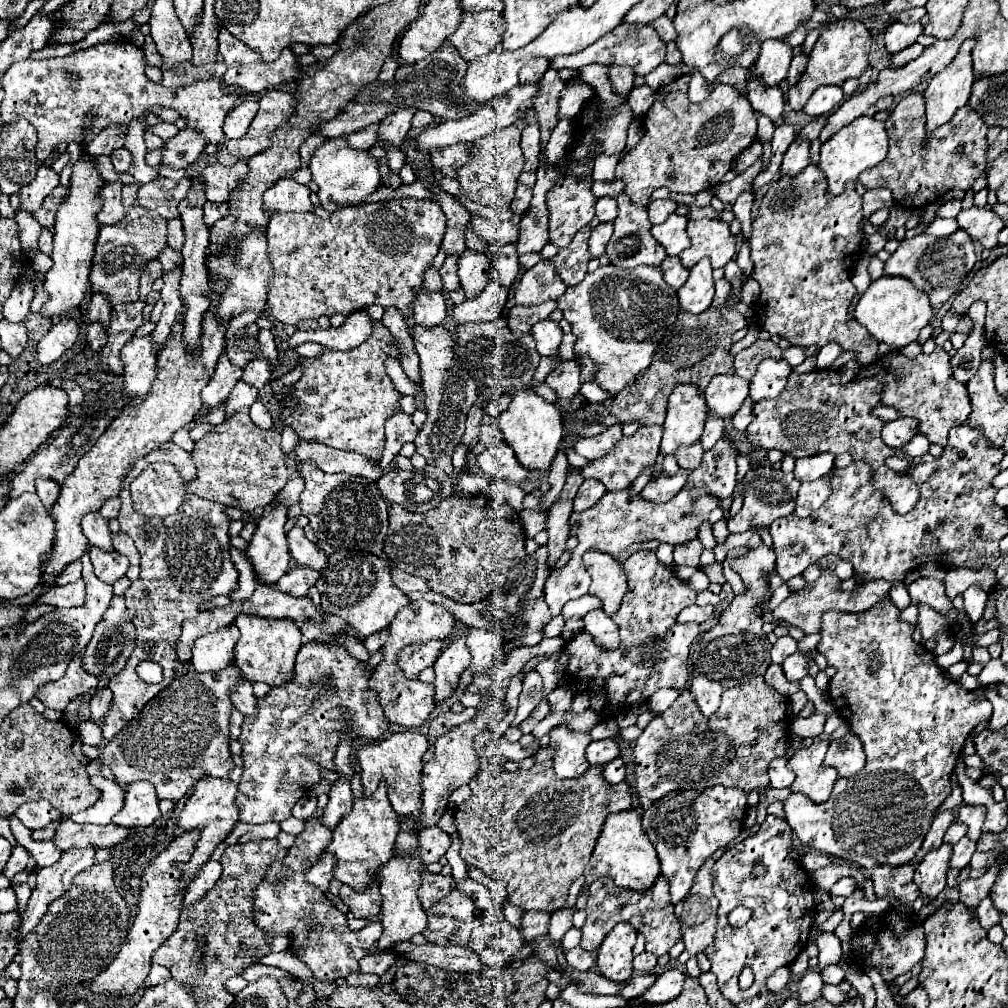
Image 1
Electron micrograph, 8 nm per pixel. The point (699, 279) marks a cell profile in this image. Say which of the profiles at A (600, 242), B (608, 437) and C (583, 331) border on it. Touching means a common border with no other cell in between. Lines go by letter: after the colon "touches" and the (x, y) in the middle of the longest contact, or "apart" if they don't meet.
A: apart
B: apart
C: touches (678, 301)

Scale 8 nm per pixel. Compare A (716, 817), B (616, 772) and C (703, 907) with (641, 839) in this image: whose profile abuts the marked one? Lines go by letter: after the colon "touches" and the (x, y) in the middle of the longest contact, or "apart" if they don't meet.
A: touches (652, 844)
B: apart
C: apart

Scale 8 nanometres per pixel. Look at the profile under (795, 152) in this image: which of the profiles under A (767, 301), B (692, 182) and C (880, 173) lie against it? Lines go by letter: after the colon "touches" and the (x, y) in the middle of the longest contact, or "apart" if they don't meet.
A: touches (798, 173)
B: apart
C: apart

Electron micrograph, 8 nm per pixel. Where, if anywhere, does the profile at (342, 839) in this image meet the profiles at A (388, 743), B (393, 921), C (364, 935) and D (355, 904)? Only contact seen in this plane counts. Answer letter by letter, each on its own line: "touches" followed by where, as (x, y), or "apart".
A: touches (389, 800)
B: touches (382, 867)
C: touches (329, 842)
D: touches (358, 891)

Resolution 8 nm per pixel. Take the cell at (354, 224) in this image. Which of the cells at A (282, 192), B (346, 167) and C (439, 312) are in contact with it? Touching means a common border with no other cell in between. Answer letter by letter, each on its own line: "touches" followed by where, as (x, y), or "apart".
A: touches (292, 211)
B: touches (341, 208)
C: touches (415, 294)

